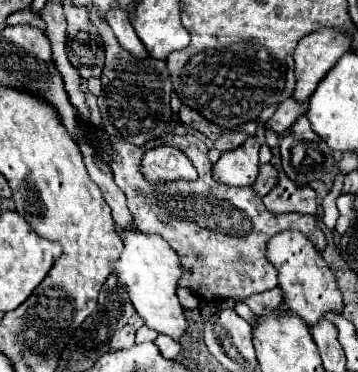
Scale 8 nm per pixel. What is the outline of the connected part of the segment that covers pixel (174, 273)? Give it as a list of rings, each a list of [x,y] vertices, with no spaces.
[[[116,225],[116,231],[124,243],[122,253],[112,263],[112,273],[116,275],[120,287],[124,287],[128,291],[136,313],[144,319],[144,323],[150,329],[164,333],[172,339],[180,339],[180,335],[186,331],[186,317],[184,317],[184,309],[176,297],[178,277],[180,277],[178,255],[156,233],[144,233],[134,225],[130,225],[130,227]]]

